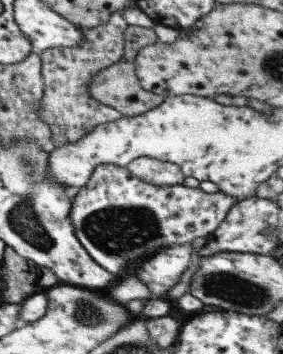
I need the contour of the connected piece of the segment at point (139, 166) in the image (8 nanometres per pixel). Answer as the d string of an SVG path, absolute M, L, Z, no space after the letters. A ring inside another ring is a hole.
M152 157L136 158L125 167L132 176L157 186L184 183L185 175L182 173L180 166Z

